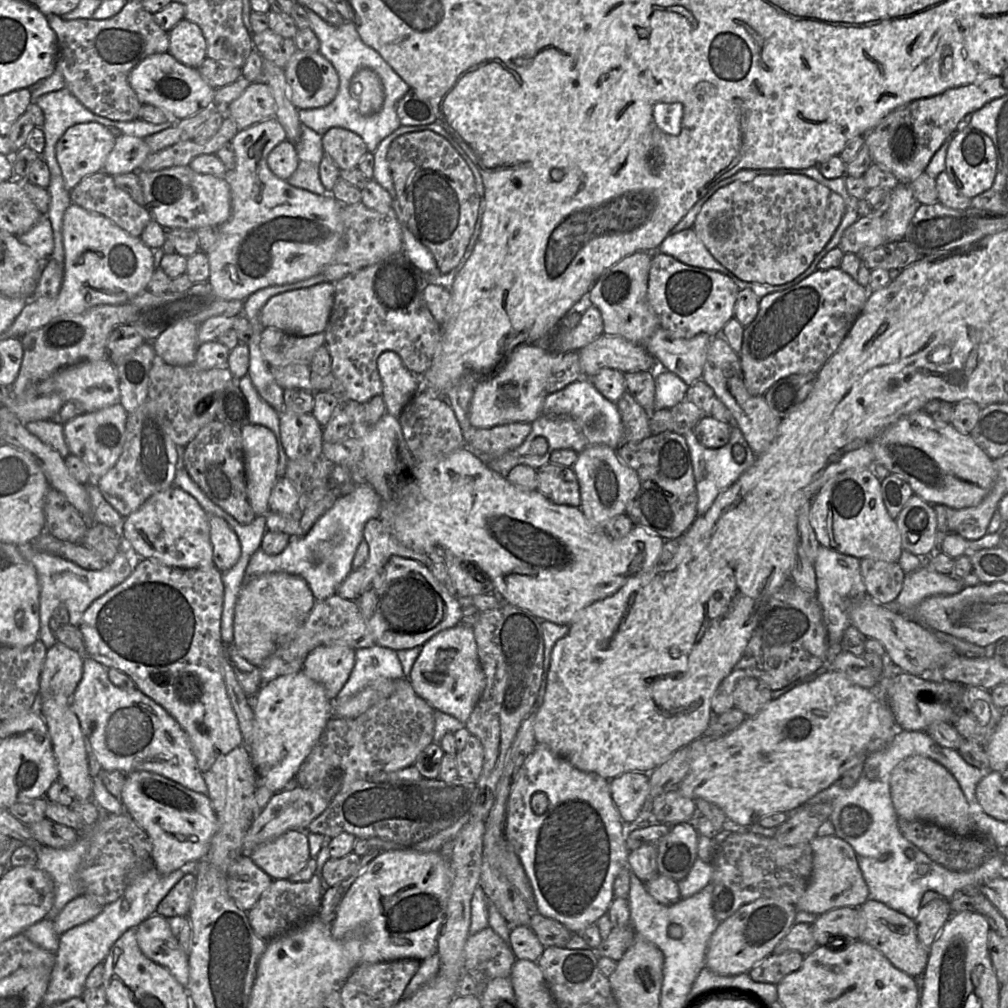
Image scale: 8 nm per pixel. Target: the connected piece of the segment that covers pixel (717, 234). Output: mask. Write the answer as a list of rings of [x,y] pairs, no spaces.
[[[797,174],[760,175],[750,181],[735,181],[718,189],[704,203],[695,218],[692,228],[711,255],[740,280],[760,284],[780,285],[792,281],[808,269],[815,256],[821,252],[833,236],[845,214],[845,211],[845,202],[840,195],[807,176]]]

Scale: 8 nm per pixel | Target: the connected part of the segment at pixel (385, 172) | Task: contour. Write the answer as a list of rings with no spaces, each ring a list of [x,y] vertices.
[[[400,126],[398,129],[396,129],[394,132],[392,132],[390,135],[388,135],[386,138],[384,138],[380,144],[378,145],[377,149],[373,153],[374,156],[374,169],[373,169],[373,179],[380,184],[391,196],[396,197],[396,192],[394,190],[393,181],[387,161],[387,152],[389,149],[389,146],[391,142],[407,133],[412,132],[419,132],[423,131],[423,129],[420,129],[420,126]]]

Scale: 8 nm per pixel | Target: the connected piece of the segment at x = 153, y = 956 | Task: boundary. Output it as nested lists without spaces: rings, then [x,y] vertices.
[[[154,914],[136,928],[140,950],[150,960],[165,967],[188,990],[188,954],[173,935],[168,918]]]

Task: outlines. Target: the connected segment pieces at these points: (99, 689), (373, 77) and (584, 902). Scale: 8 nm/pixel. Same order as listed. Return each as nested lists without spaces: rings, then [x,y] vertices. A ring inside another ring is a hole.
[[[84,657],[82,678],[70,698],[86,747],[91,748],[105,770],[129,774],[148,771],[198,793],[208,794],[207,784],[199,769],[187,734],[160,704],[134,689],[122,689],[108,677],[108,668]]]
[[[362,68],[355,73],[350,82],[349,94],[357,111],[364,116],[379,112],[384,103],[380,78],[369,68]]]
[[[535,744],[533,752],[520,768],[516,781],[511,789],[507,804],[504,837],[519,857],[529,879],[534,893],[537,913],[546,918],[559,921],[573,934],[582,933],[588,926],[595,924],[601,916],[608,913],[609,907],[615,898],[613,890],[615,878],[623,868],[628,866],[629,850],[626,846],[626,836],[628,832],[630,831],[626,830],[624,822],[613,803],[610,793],[610,780],[604,779],[595,773],[580,771],[566,760],[554,754],[547,746]],[[536,792],[545,793],[549,800],[548,808],[543,814],[536,814],[531,808],[531,798]]]

